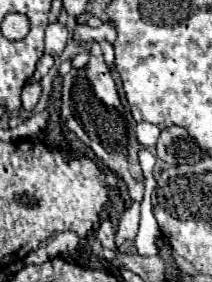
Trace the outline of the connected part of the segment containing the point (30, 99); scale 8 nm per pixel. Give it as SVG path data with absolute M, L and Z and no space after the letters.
M40 81L28 83L22 91L22 109L24 111L34 111L36 105L38 105L40 95L42 95L42 83Z

